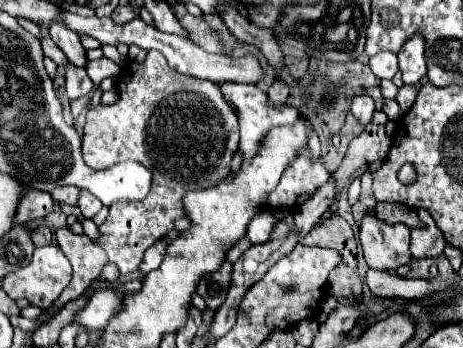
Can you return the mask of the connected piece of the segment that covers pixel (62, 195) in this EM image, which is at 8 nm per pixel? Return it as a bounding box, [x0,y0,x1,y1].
[53,187,79,205]

